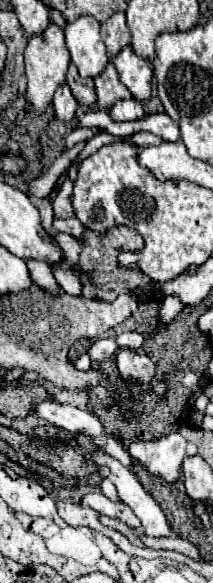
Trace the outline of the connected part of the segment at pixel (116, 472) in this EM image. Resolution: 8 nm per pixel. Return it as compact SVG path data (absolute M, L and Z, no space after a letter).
M94 453L90 459L100 467L100 475L108 477L116 485L122 503L126 503L136 513L146 535L168 537L172 533L160 505L144 491L130 469L126 469L118 459L108 453Z

